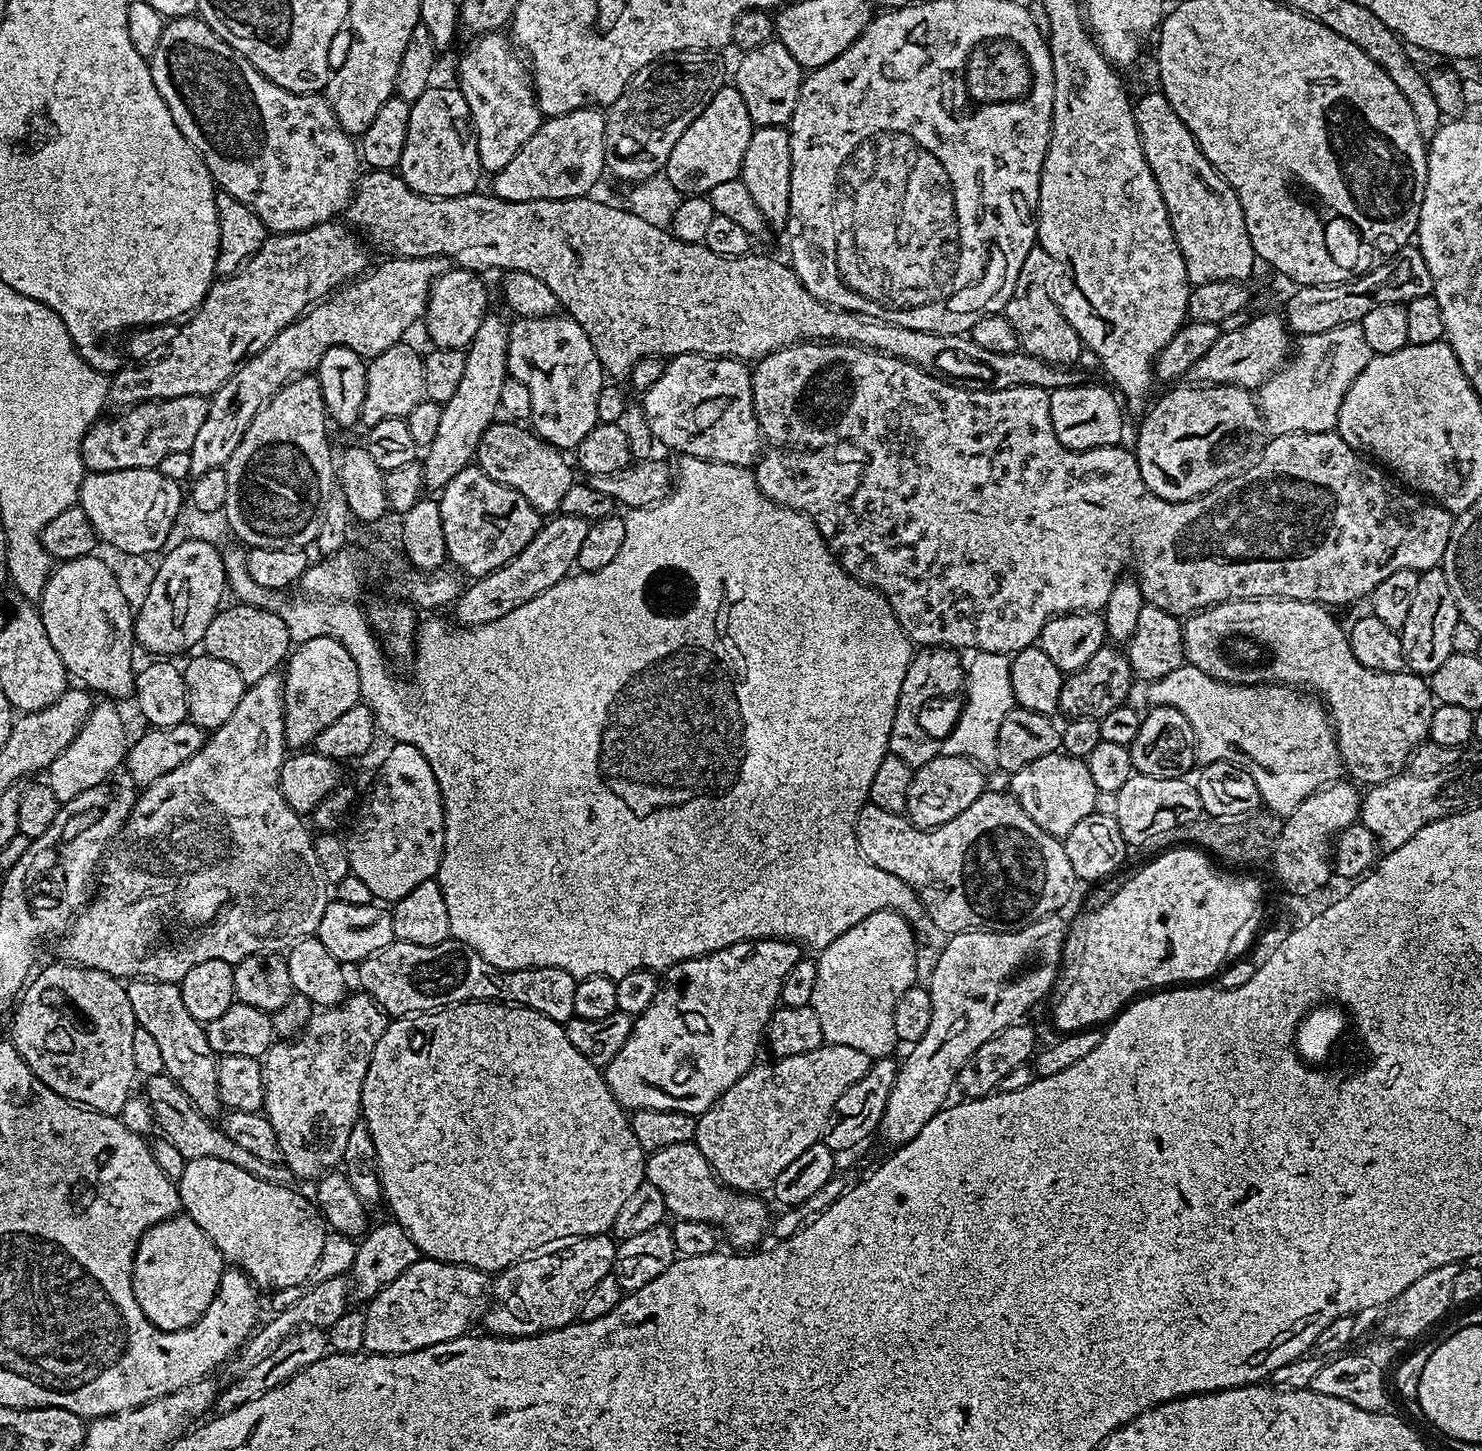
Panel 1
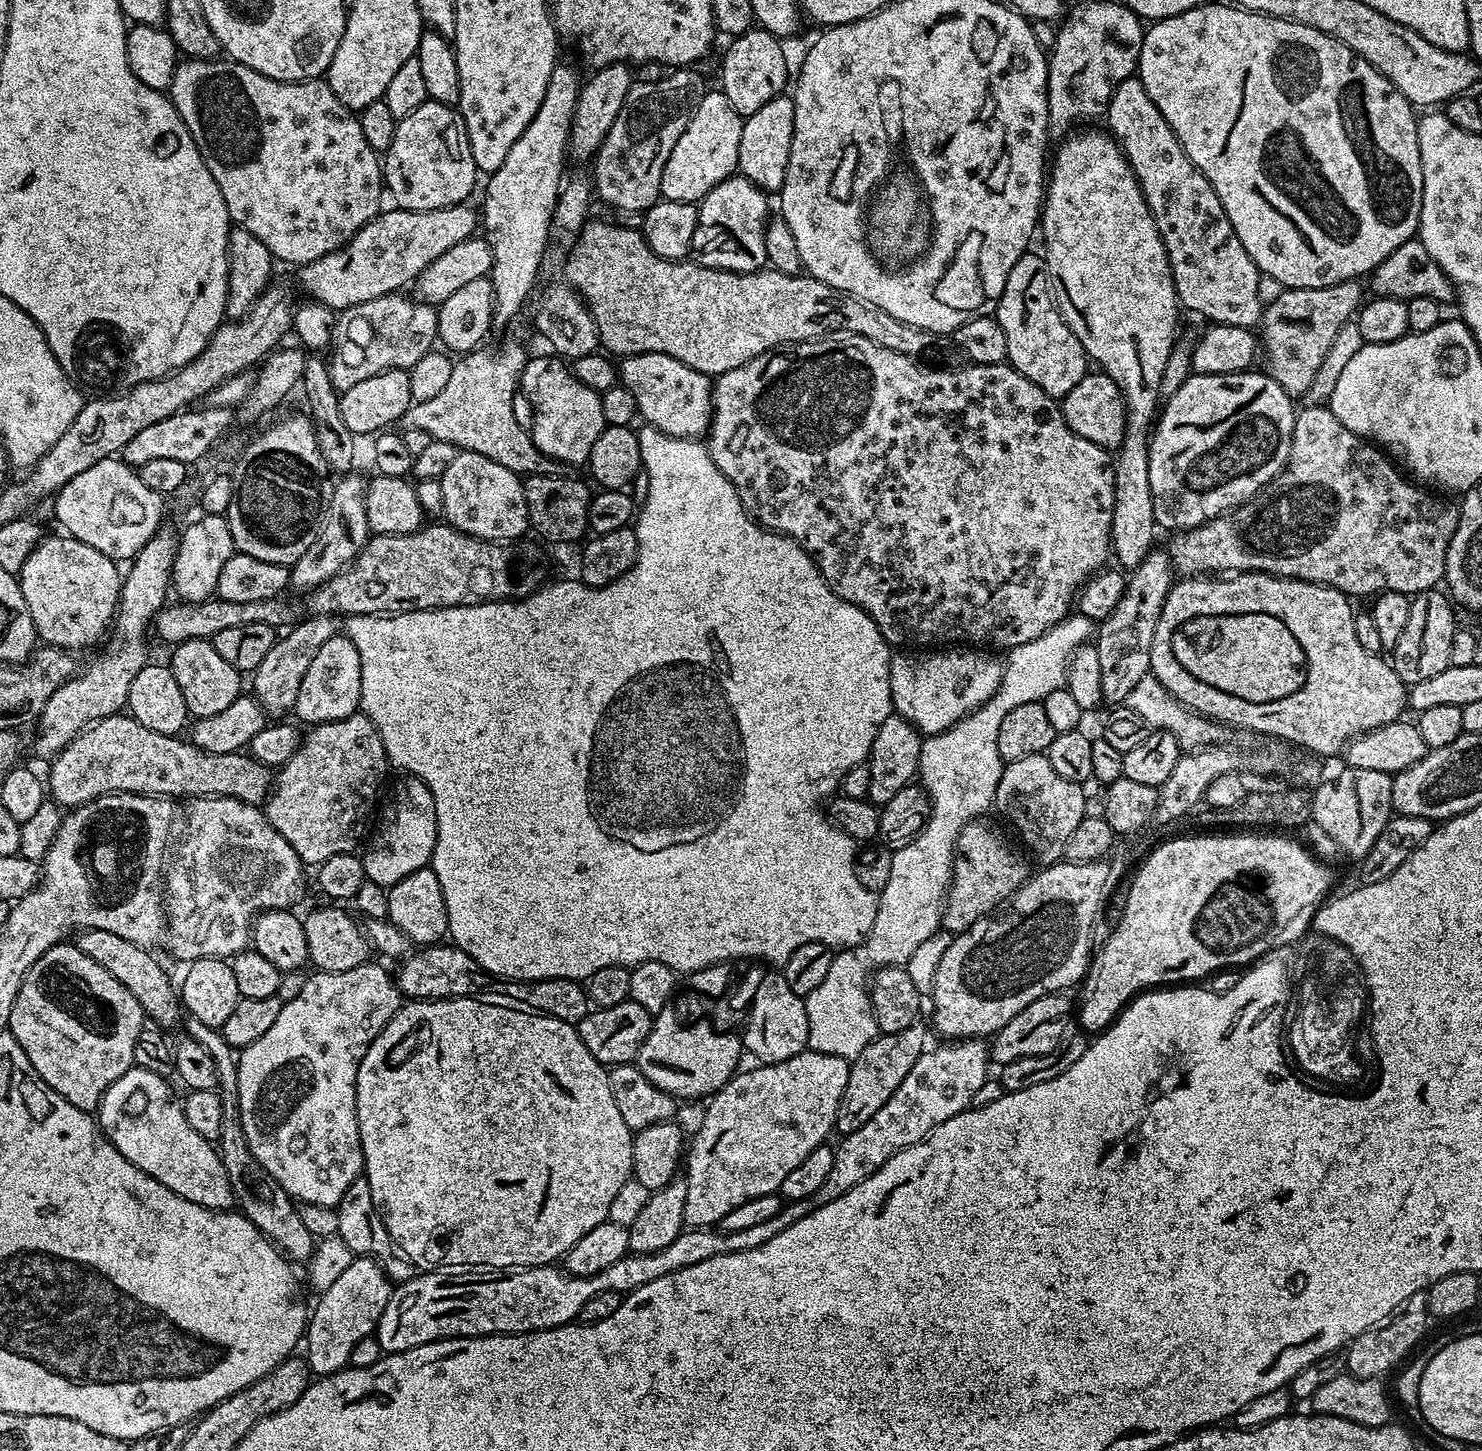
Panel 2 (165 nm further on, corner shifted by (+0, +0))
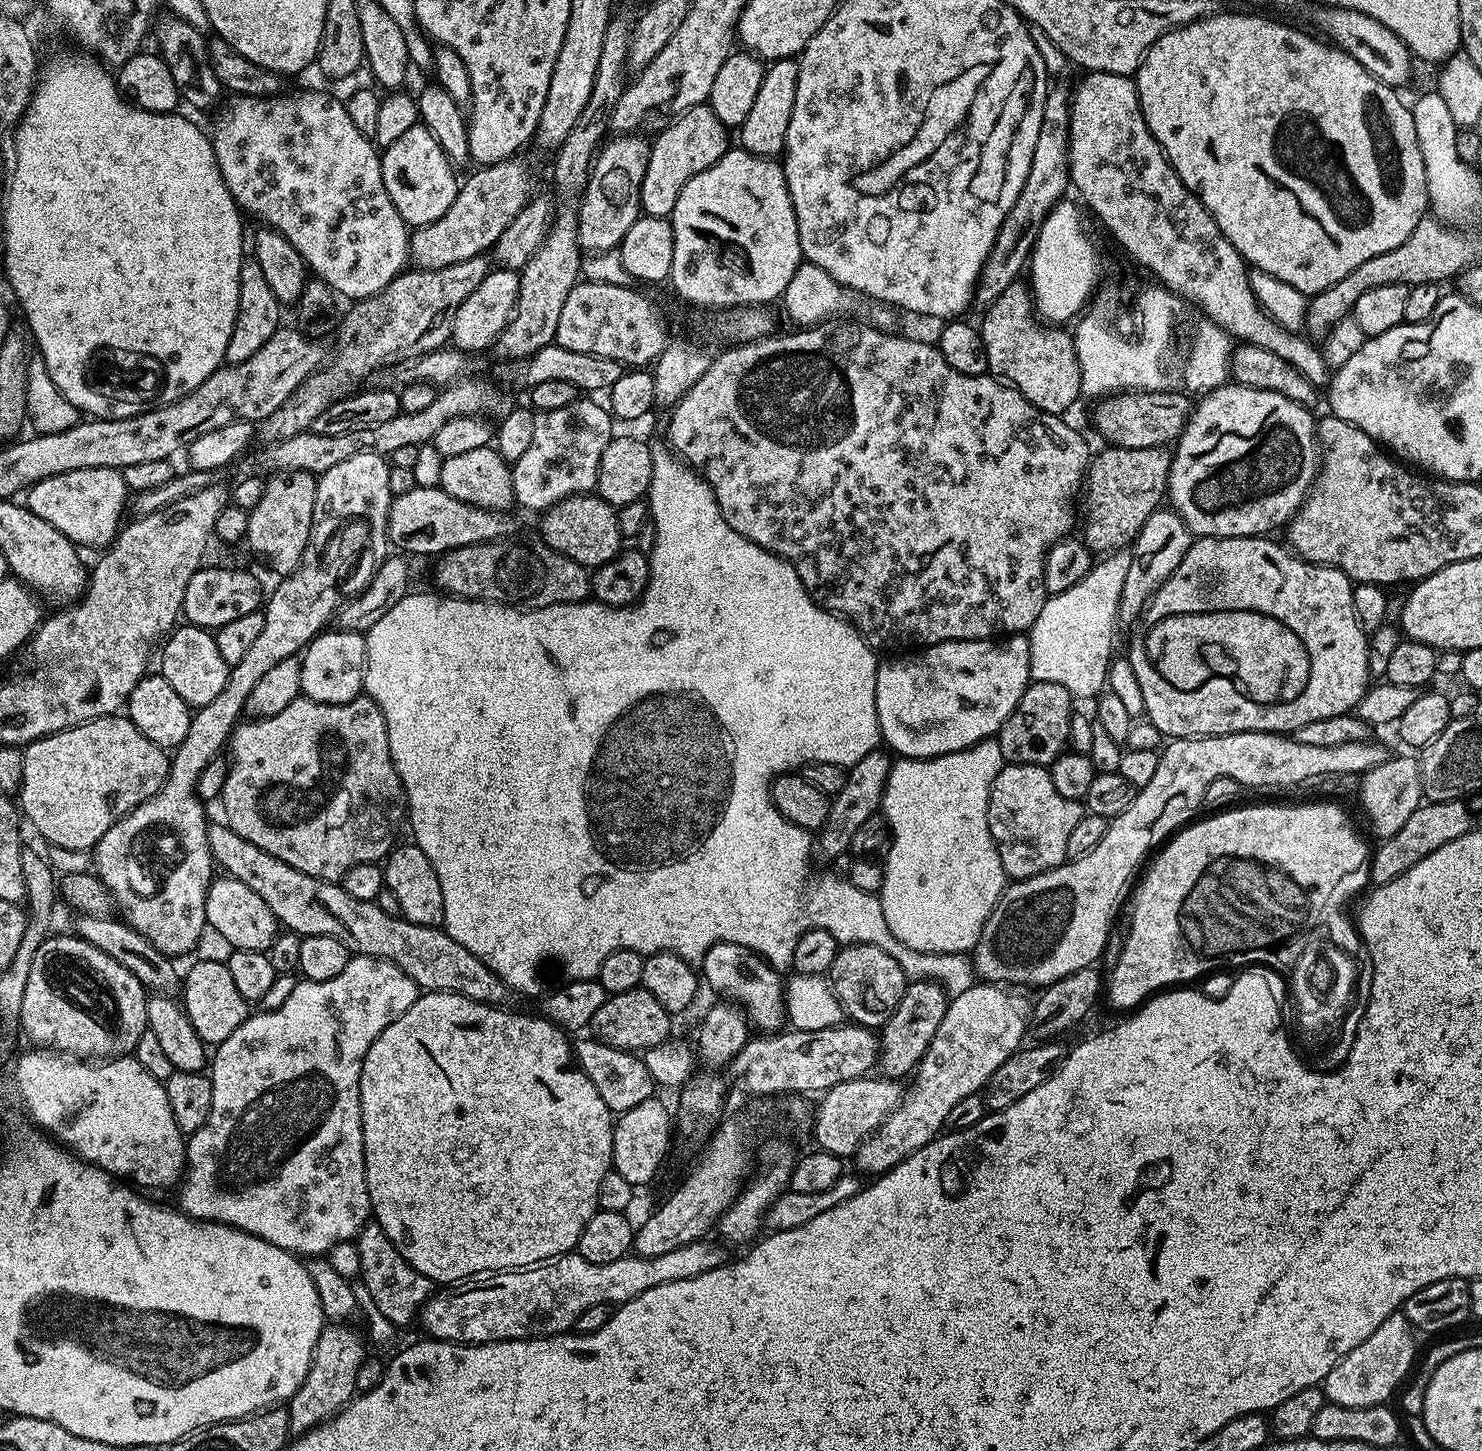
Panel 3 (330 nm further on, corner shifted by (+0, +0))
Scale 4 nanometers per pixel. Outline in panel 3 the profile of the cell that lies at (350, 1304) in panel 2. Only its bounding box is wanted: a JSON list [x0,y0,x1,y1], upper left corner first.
[287,1323,366,1434]

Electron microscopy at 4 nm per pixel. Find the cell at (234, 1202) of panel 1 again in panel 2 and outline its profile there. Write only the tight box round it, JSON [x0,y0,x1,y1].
[98,1066,234,1209]

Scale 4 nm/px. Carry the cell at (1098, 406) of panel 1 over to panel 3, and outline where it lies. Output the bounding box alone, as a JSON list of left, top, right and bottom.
[1096,390,1193,448]

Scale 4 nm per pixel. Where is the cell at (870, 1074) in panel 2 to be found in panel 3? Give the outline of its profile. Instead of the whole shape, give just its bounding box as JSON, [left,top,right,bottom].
[878,980,949,1080]

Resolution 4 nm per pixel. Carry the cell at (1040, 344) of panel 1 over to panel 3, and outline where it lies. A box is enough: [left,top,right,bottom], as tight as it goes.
[978,282,1082,416]

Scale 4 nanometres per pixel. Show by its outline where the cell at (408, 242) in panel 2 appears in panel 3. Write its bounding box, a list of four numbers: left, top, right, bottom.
[408,158,533,268]

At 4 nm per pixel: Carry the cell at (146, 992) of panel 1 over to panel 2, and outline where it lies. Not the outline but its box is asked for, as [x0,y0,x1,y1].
[74,928,182,1030]

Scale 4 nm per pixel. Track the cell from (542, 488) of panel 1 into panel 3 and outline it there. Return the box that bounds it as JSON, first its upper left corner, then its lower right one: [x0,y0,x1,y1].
[538,495,622,570]

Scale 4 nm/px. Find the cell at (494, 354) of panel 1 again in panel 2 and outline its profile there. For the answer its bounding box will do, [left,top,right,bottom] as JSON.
[482,63,582,329]

